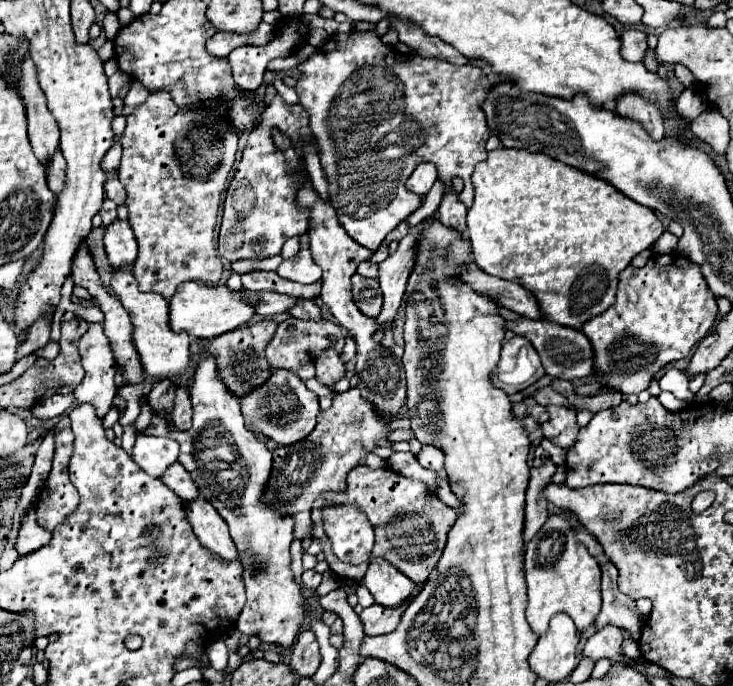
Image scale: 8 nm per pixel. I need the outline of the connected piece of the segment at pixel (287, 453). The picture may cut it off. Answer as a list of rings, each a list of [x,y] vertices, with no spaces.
[[[357,388],[335,394],[333,406],[319,414],[315,430],[297,444],[277,448],[273,452],[273,474],[267,486],[265,500],[279,512],[295,516],[295,536],[305,538],[313,530],[309,510],[315,498],[329,490],[345,490],[347,474],[365,458],[379,438],[385,438],[389,426],[377,416],[375,408],[361,398]]]

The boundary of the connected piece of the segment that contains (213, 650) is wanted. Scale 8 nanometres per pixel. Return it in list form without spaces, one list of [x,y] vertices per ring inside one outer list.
[[[215,638],[209,642],[207,646],[207,656],[209,656],[209,664],[215,670],[225,670],[227,662],[229,662],[229,652],[227,646],[223,642],[223,638]]]

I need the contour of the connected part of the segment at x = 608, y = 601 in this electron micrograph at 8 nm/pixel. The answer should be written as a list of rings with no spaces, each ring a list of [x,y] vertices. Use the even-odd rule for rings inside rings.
[[[577,530],[577,540],[587,546],[593,558],[597,558],[601,572],[603,572],[603,608],[599,616],[595,618],[595,630],[601,630],[603,626],[617,626],[623,632],[629,632],[633,640],[641,638],[643,622],[639,618],[639,610],[633,598],[619,592],[617,586],[617,568],[615,564],[605,556],[601,544],[587,534],[585,530]]]

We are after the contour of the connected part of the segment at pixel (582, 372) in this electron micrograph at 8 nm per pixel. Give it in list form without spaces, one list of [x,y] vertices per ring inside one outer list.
[[[519,318],[517,322],[505,322],[505,330],[511,330],[517,336],[527,338],[533,348],[539,352],[543,368],[549,376],[561,378],[561,380],[573,380],[573,378],[585,378],[593,370],[593,350],[587,340],[579,330],[565,328],[547,320],[529,320],[529,318]]]

